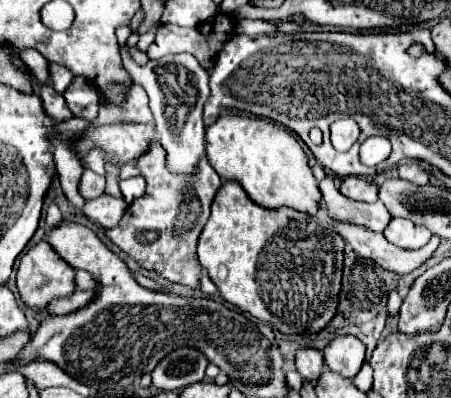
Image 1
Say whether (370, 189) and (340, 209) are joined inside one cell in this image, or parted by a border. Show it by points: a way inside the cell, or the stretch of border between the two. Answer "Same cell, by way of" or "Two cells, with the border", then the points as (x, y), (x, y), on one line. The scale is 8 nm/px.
Two cells, with the border (338, 184), (340, 193), (347, 198), (368, 203), (376, 202), (378, 199)

